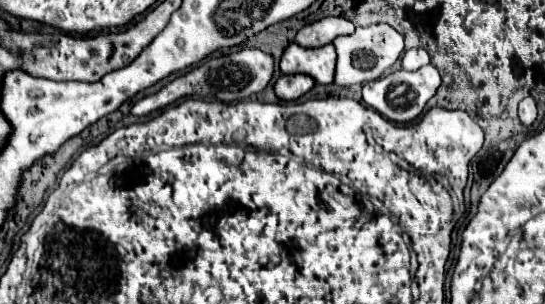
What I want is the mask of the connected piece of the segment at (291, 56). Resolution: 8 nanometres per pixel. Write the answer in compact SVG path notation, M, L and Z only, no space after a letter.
M290 43L280 59L282 73L296 75L304 73L314 77L316 83L328 85L334 81L334 67L336 67L336 49L334 45L306 49L298 43Z

